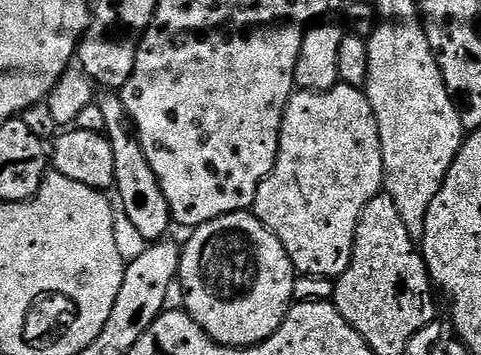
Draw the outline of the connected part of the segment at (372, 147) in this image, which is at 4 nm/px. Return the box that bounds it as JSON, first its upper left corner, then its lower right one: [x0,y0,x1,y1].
[251,82,385,280]

